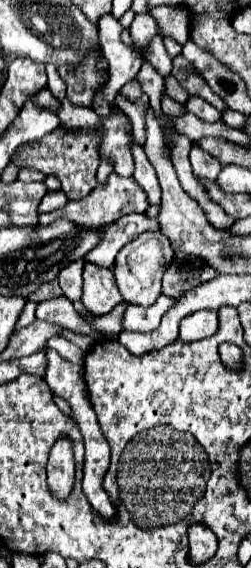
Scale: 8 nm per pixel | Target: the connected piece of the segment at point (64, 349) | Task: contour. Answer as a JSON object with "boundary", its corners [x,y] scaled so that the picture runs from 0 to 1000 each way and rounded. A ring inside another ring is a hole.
{"boundary":[[[231,590],[191,597],[191,611],[215,614],[215,618],[231,618],[279,639],[327,639],[335,625],[343,625],[335,618],[319,618],[319,611],[303,611],[295,604],[279,604],[279,600],[263,600],[263,597],[231,593]]]}

